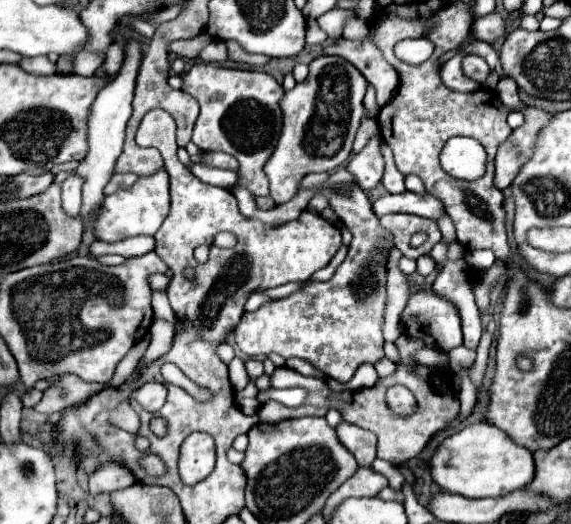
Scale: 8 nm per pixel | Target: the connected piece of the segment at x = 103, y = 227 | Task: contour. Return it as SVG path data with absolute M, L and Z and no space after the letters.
M158 170L152 176L142 176L128 190L118 190L112 196L104 198L104 204L94 222L94 234L98 240L116 242L122 238L138 236L138 234L156 234L164 218L170 210L170 192L168 192L168 174L166 170Z

